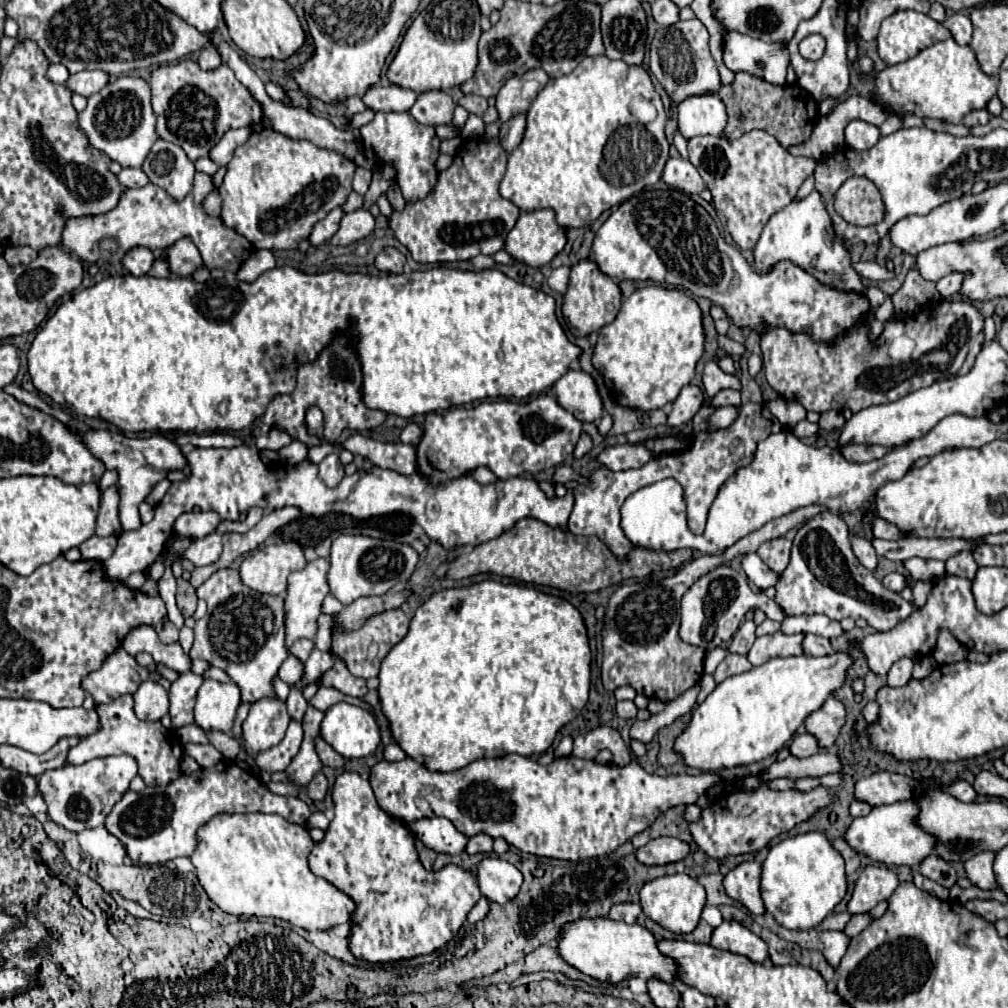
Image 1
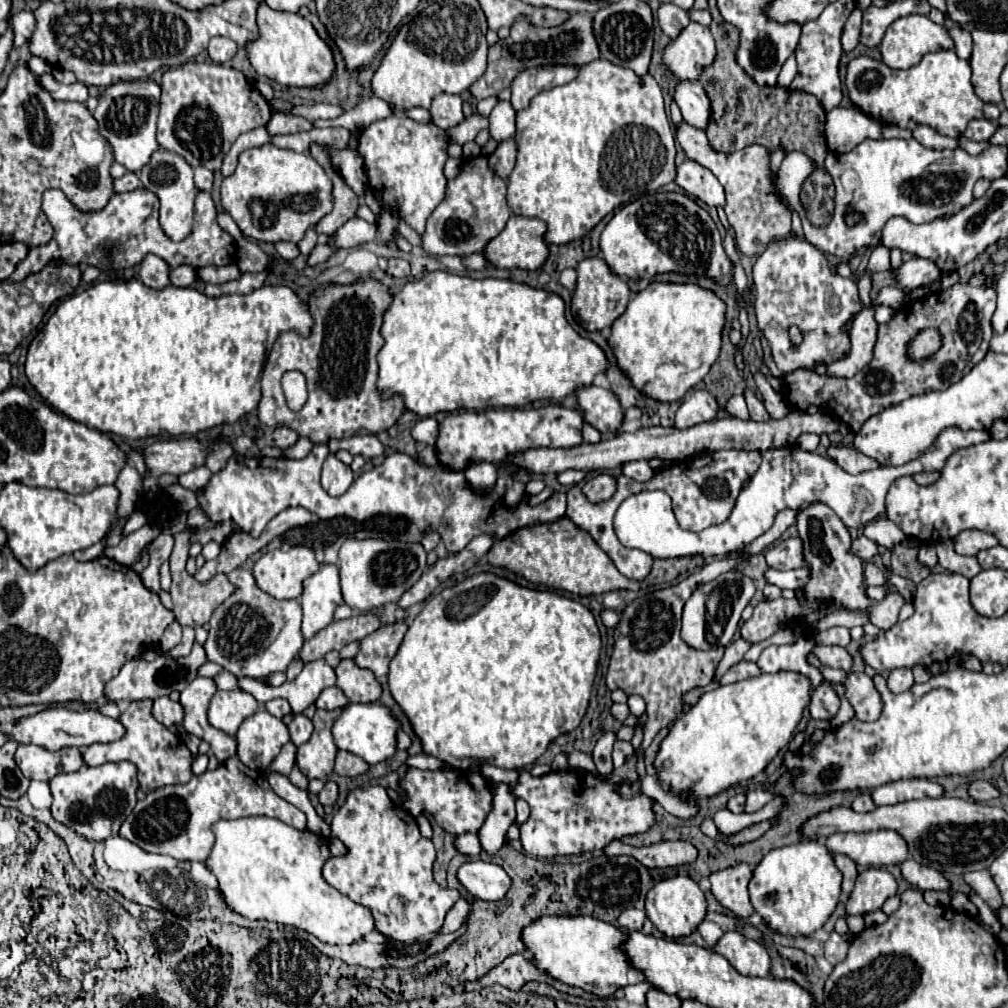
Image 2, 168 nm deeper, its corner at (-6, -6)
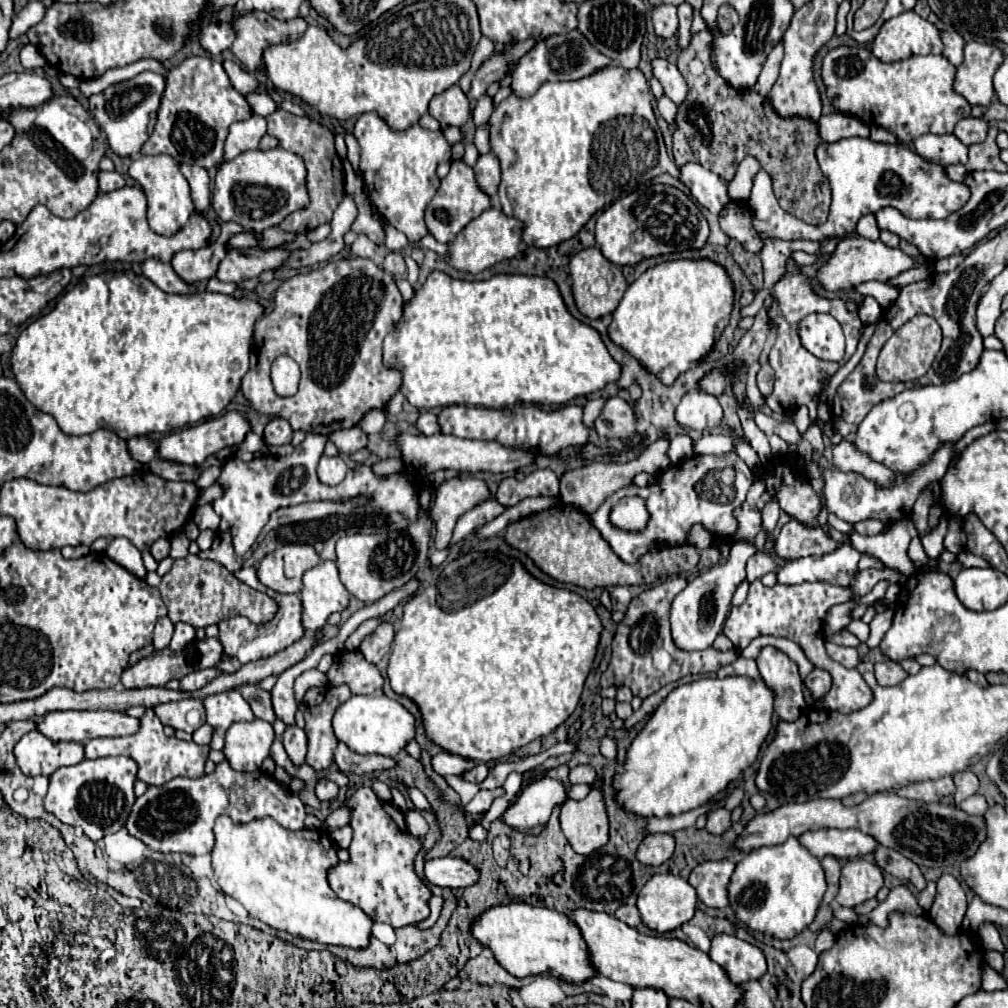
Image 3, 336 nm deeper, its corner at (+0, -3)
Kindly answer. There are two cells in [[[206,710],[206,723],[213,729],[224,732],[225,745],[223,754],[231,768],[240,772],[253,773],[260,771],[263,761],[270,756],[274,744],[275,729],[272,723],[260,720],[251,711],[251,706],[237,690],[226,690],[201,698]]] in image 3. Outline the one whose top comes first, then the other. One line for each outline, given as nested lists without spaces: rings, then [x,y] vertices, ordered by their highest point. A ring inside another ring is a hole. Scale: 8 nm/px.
[[[226,690],[201,698],[206,710],[206,723],[225,732],[234,722],[247,722],[255,718],[251,706],[237,690]]]
[[[255,717],[247,722],[234,722],[224,732],[223,754],[231,768],[240,772],[260,771],[263,761],[270,756],[275,729],[265,720]]]

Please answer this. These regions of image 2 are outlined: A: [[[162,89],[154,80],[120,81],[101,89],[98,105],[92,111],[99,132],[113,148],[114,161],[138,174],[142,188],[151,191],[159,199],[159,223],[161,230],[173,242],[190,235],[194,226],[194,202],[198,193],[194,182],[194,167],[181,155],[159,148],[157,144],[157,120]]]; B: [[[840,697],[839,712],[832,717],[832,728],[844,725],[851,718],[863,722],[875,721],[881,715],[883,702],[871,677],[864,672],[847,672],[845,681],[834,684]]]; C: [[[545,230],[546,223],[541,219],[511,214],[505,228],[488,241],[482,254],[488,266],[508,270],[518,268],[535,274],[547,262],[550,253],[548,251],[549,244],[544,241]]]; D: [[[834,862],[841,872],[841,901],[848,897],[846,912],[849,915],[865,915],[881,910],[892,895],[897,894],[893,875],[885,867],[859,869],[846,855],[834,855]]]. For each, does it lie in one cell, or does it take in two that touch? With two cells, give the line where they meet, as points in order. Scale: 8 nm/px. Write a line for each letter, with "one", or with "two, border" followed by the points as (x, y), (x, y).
A: two, border (159, 148), (149, 157), (138, 173)
B: two, border (842, 683), (844, 697), (853, 709), (854, 717)
C: one
D: two, border (859, 869), (854, 883), (848, 897)

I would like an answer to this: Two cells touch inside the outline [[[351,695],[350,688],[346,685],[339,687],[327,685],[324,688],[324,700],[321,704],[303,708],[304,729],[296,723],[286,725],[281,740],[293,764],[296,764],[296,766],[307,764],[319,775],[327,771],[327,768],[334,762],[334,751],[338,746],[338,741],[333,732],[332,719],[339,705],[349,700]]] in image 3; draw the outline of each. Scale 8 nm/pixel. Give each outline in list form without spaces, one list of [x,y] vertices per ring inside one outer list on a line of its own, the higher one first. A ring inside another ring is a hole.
[[[327,685],[321,704],[303,708],[304,731],[308,741],[304,764],[311,766],[319,775],[324,774],[334,762],[338,741],[333,732],[332,719],[339,705],[349,700],[351,695],[346,685]]]
[[[293,723],[293,725],[286,725],[282,735],[282,744],[293,764],[296,766],[304,764],[308,752],[308,741],[304,729]]]

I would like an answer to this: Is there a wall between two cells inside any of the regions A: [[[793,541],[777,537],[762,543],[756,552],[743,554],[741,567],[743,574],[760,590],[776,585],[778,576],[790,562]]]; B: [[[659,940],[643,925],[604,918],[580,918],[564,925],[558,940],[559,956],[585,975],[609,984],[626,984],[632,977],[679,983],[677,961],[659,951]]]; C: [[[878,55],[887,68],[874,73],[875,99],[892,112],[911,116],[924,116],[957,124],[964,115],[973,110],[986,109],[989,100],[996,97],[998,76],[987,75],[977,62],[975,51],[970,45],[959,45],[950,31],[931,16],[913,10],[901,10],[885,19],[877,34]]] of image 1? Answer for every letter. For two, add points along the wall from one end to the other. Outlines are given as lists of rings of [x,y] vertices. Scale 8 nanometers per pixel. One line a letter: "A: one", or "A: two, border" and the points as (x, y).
A: two, border (756, 551), (756, 554), (778, 575)
B: one
C: two, border (950, 36), (926, 46), (911, 58), (887, 66)

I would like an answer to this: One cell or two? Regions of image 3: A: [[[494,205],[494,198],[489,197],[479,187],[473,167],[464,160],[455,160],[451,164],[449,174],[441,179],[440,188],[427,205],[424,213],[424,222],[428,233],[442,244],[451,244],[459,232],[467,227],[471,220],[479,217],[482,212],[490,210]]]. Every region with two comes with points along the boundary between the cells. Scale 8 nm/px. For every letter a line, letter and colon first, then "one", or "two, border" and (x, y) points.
A: one

